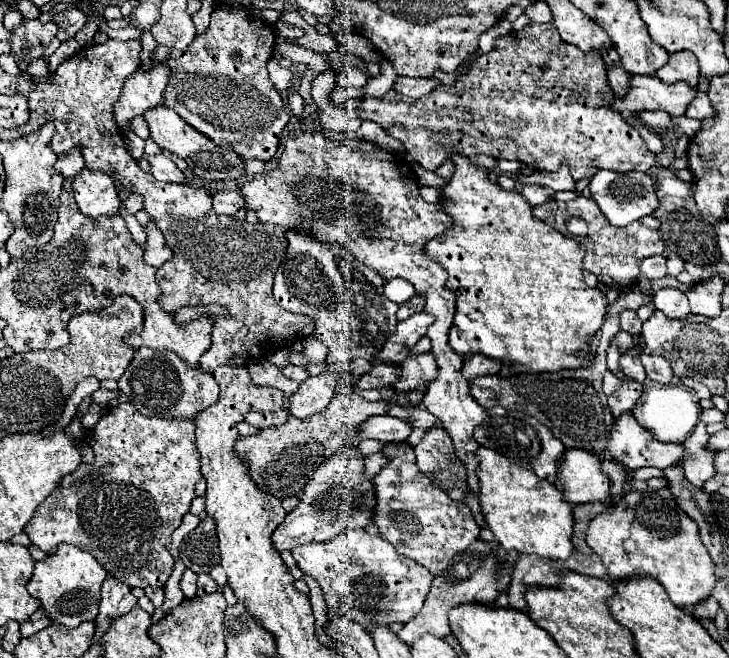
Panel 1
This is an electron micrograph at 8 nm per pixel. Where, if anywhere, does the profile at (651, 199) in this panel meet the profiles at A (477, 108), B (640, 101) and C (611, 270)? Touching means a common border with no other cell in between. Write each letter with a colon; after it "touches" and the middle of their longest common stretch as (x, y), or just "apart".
A: touches (620, 172)
B: apart
C: touches (608, 219)

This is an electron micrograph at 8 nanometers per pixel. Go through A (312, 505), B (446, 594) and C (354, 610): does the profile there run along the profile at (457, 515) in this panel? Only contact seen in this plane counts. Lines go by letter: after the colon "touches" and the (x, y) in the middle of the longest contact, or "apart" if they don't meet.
A: touches (375, 499)
B: touches (454, 556)
C: touches (405, 555)

